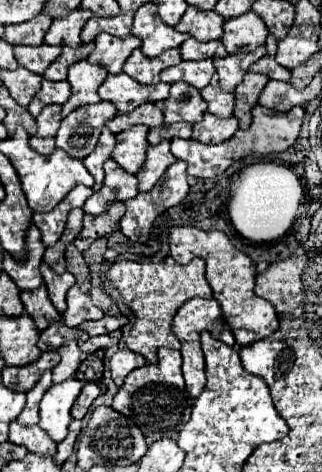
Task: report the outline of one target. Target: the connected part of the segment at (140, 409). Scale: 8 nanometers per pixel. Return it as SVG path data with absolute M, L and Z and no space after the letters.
M161 347L157 353L159 361L155 365L147 363L141 369L133 369L127 375L123 387L117 391L111 403L115 411L133 419L149 441L157 441L161 437L177 439L181 427L189 421L193 407L193 397L187 393L181 375L181 353L165 347Z

